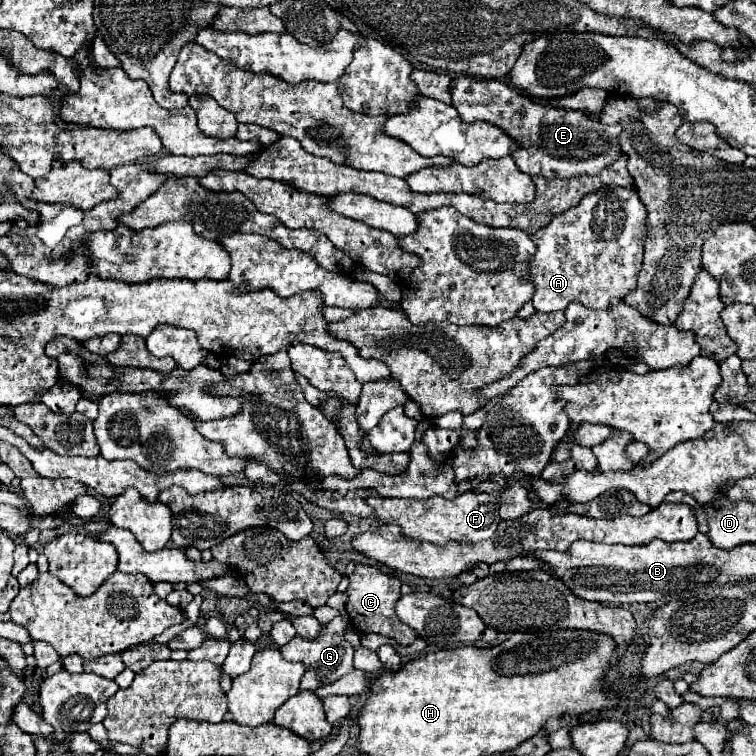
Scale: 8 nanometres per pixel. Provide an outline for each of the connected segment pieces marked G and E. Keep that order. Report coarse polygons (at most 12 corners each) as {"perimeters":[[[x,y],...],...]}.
{"perimeters":[[[346,616],[316,640],[296,636],[280,648],[302,662],[300,690],[336,682],[350,670],[354,648],[342,636]],[[456,76],[462,122],[516,144],[530,176],[596,174],[622,126],[532,102],[504,80]]]}

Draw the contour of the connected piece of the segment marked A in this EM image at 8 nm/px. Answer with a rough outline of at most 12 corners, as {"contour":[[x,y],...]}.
{"contour":[[604,186],[530,238],[538,312],[636,286],[646,208]]}

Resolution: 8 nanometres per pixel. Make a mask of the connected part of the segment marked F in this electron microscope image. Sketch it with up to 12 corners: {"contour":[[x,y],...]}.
{"contour":[[486,492],[366,500],[420,542],[480,542],[498,524]]}

